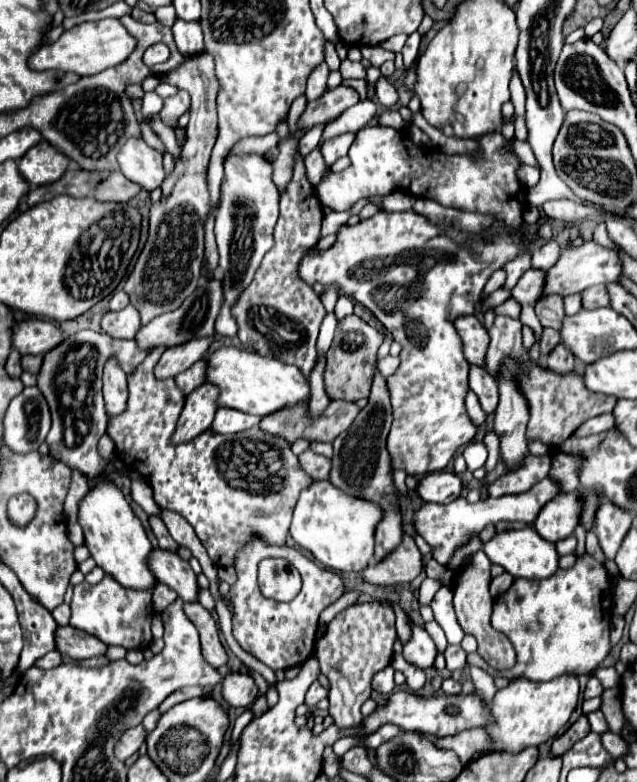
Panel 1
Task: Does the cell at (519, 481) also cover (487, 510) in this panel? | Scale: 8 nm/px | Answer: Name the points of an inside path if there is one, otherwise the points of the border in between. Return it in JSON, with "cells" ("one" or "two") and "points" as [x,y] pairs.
{"cells":"two","points":[[488,497],[498,498],[519,495],[529,491],[542,479],[548,478]]}

